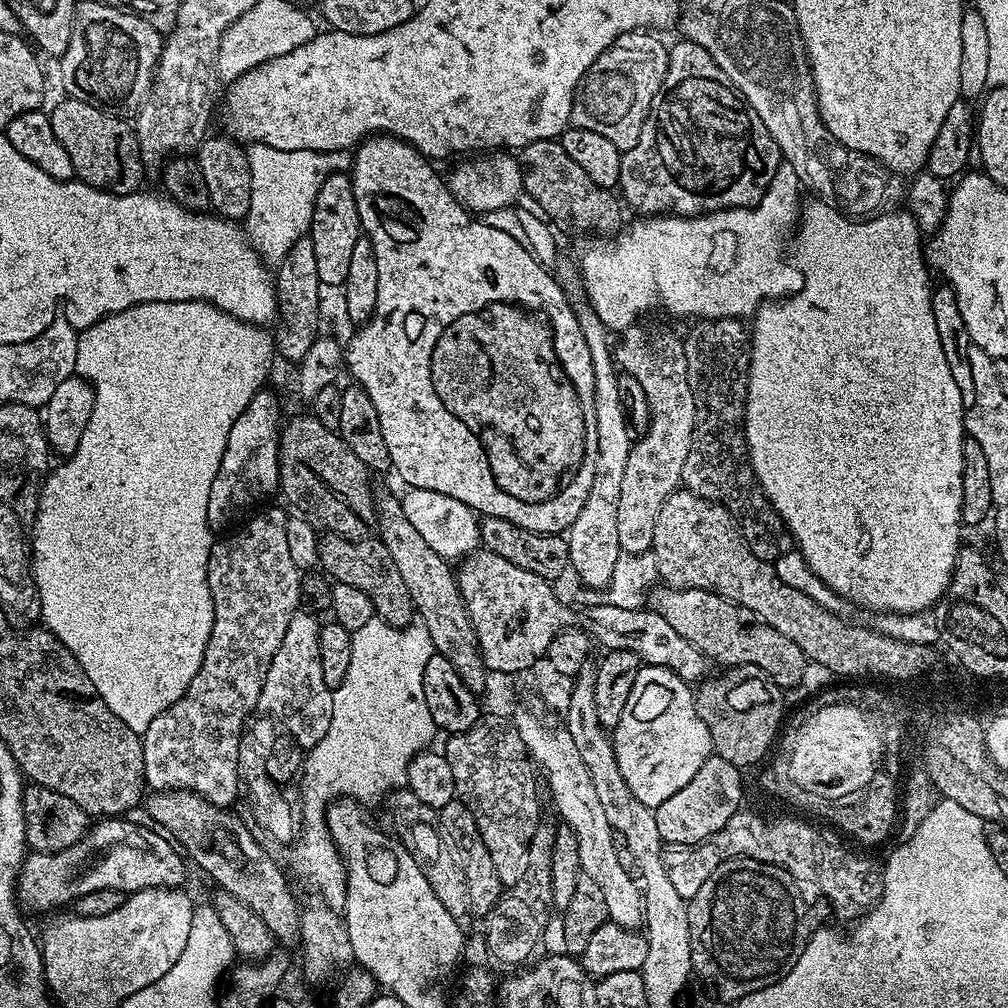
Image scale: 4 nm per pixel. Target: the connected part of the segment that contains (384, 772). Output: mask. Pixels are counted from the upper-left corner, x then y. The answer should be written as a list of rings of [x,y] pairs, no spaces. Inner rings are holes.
[[[379,618],[366,622],[366,626],[352,633],[350,670],[346,670],[346,678],[332,693],[334,714],[330,718],[330,730],[326,730],[326,738],[307,749],[304,777],[300,780],[300,796],[298,792],[299,803],[300,800],[304,803],[304,816],[302,812],[302,823],[290,848],[292,868],[298,879],[316,884],[320,891],[319,899],[335,910],[343,909],[347,892],[345,861],[328,832],[325,812],[329,804],[341,797],[348,797],[360,806],[367,806],[375,800],[383,801],[390,790],[401,787],[407,781],[412,759],[425,751],[431,745],[428,743],[438,736],[434,718],[430,718],[430,706],[426,706],[422,686],[424,667],[433,654],[430,630],[426,630],[424,624],[413,622],[395,628],[393,624],[387,624]]]

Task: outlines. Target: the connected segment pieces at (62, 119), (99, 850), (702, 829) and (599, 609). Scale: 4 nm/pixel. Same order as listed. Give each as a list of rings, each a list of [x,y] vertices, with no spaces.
[[[63,98],[50,108],[54,138],[66,146],[70,162],[74,162],[75,179],[103,188],[106,192],[117,192],[124,196],[135,192],[144,180],[146,165],[140,158],[140,147],[136,141],[136,130],[131,123],[123,120],[123,115],[100,108],[97,104]]]
[[[132,818],[97,819],[81,840],[61,852],[29,851],[20,866],[20,874],[16,877],[17,901],[25,909],[33,908],[36,912],[48,912],[51,908],[62,907],[63,904],[71,905],[82,894],[90,894],[94,890],[109,888],[131,894],[143,888],[180,888],[184,880],[185,857],[177,851],[173,841],[167,835],[159,836],[158,833],[151,832],[156,831],[151,827],[143,828],[142,825],[128,819]]]
[[[715,754],[702,762],[702,770],[682,786],[682,790],[670,794],[654,810],[658,822],[658,834],[668,846],[695,846],[722,830],[731,816],[741,811],[740,799],[744,796],[744,780],[741,769],[734,767],[726,758]]]
[[[596,605],[583,609],[582,627],[601,649],[630,650],[630,654],[638,654],[641,665],[653,668],[669,668],[678,678],[689,682],[699,682],[709,675],[710,661],[694,642],[686,642],[662,614],[653,612],[647,606],[638,609],[622,609],[617,606]]]

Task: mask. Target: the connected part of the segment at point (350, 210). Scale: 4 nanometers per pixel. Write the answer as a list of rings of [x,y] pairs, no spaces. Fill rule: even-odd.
[[[343,171],[333,172],[322,182],[322,186],[318,190],[318,198],[314,198],[310,229],[314,257],[317,262],[317,276],[321,285],[328,287],[329,284],[330,287],[339,289],[346,282],[354,242],[358,242],[361,234],[358,206],[354,202],[352,177]]]

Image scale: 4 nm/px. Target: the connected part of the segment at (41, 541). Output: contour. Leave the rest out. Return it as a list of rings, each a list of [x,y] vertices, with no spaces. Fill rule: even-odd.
[[[206,300],[135,304],[133,308],[104,317],[102,324],[103,327],[120,328],[120,341],[116,348],[94,349],[88,364],[79,365],[79,375],[85,377],[96,391],[94,410],[86,430],[82,430],[82,442],[78,442],[76,453],[43,477],[36,505],[36,525],[32,527],[32,580],[40,591],[43,627],[54,633],[62,646],[74,654],[78,666],[82,666],[86,678],[90,678],[94,690],[98,690],[109,710],[122,718],[130,730],[142,734],[153,718],[184,696],[186,686],[190,686],[192,676],[198,674],[198,666],[204,657],[214,622],[214,602],[208,585],[208,559],[212,553],[214,530],[206,518],[210,486],[214,482],[214,474],[218,474],[220,469],[226,438],[230,438],[230,426],[234,426],[238,414],[242,414],[254,394],[261,391],[263,384],[260,383],[272,368],[274,340],[269,333],[268,336],[264,333],[263,327],[248,324]]]

